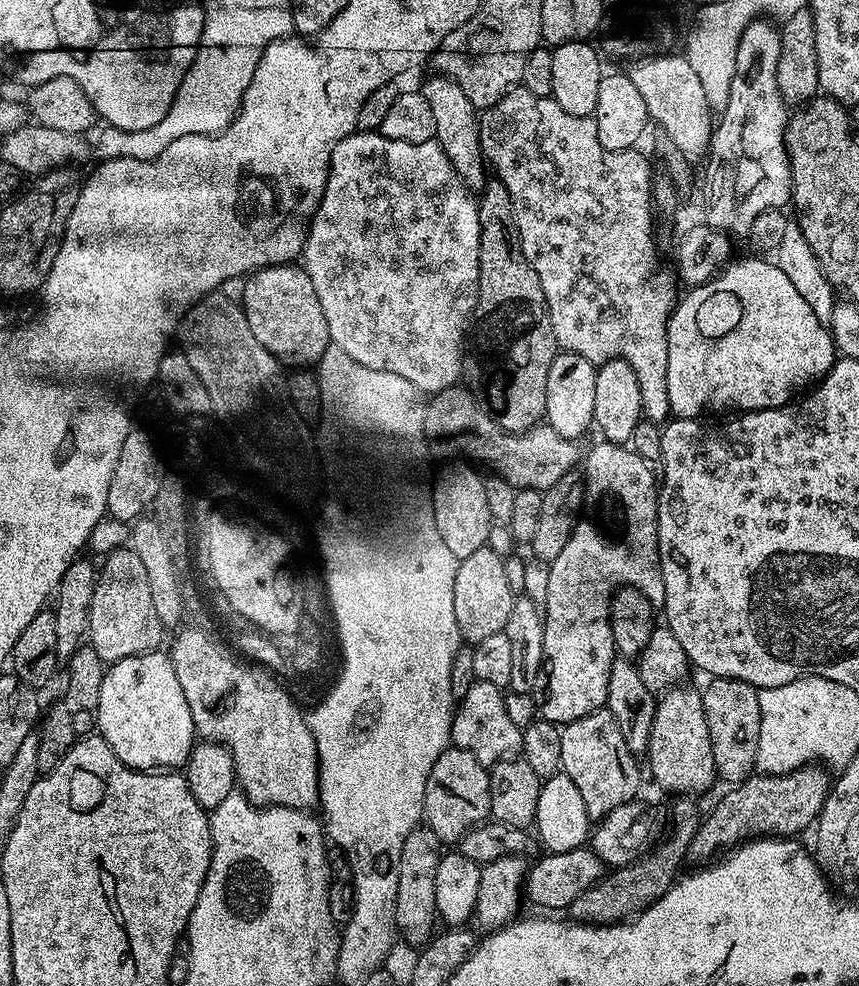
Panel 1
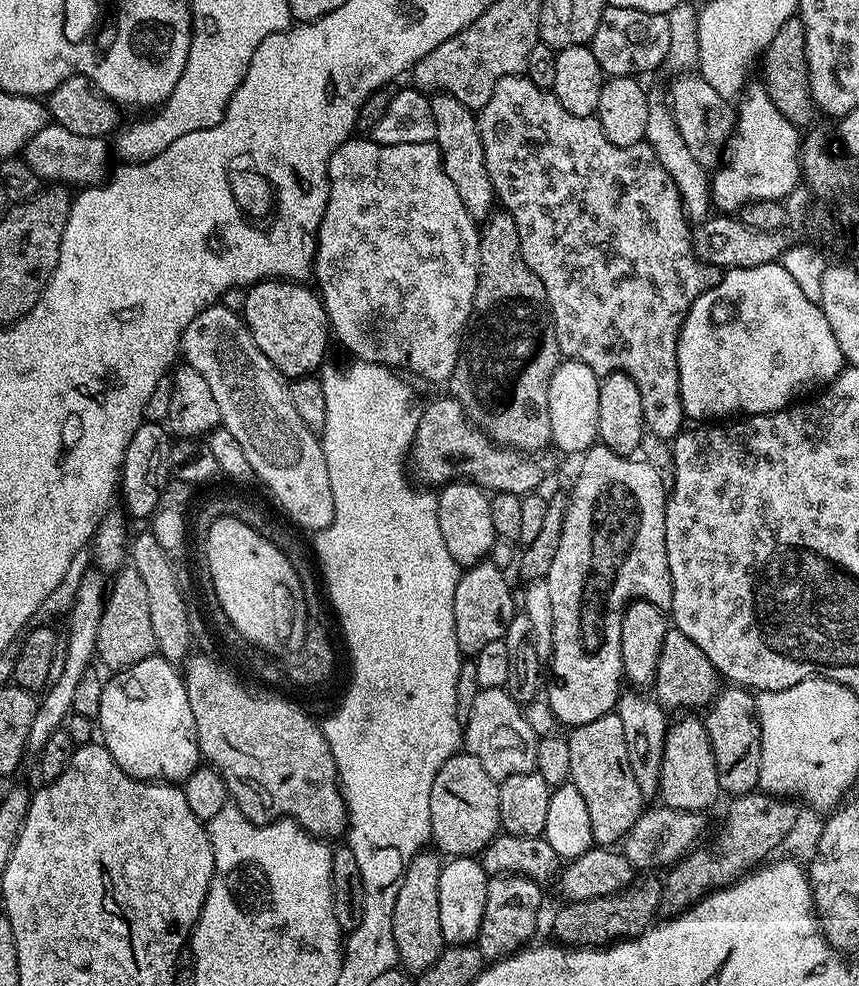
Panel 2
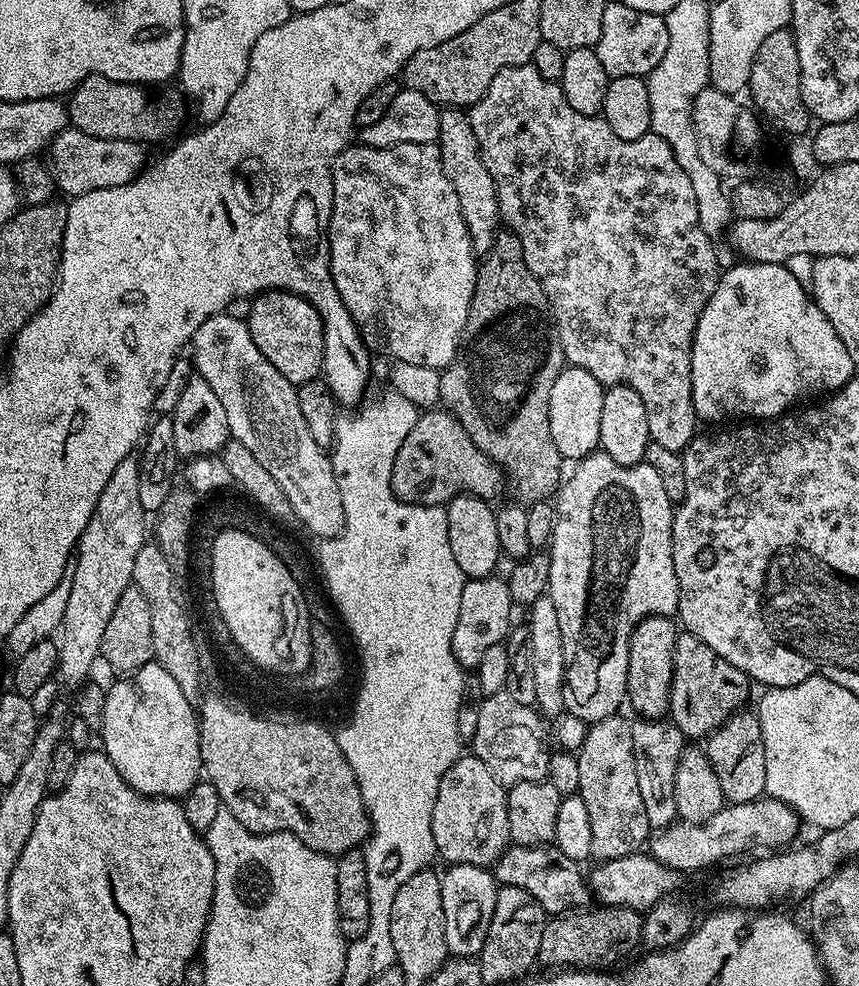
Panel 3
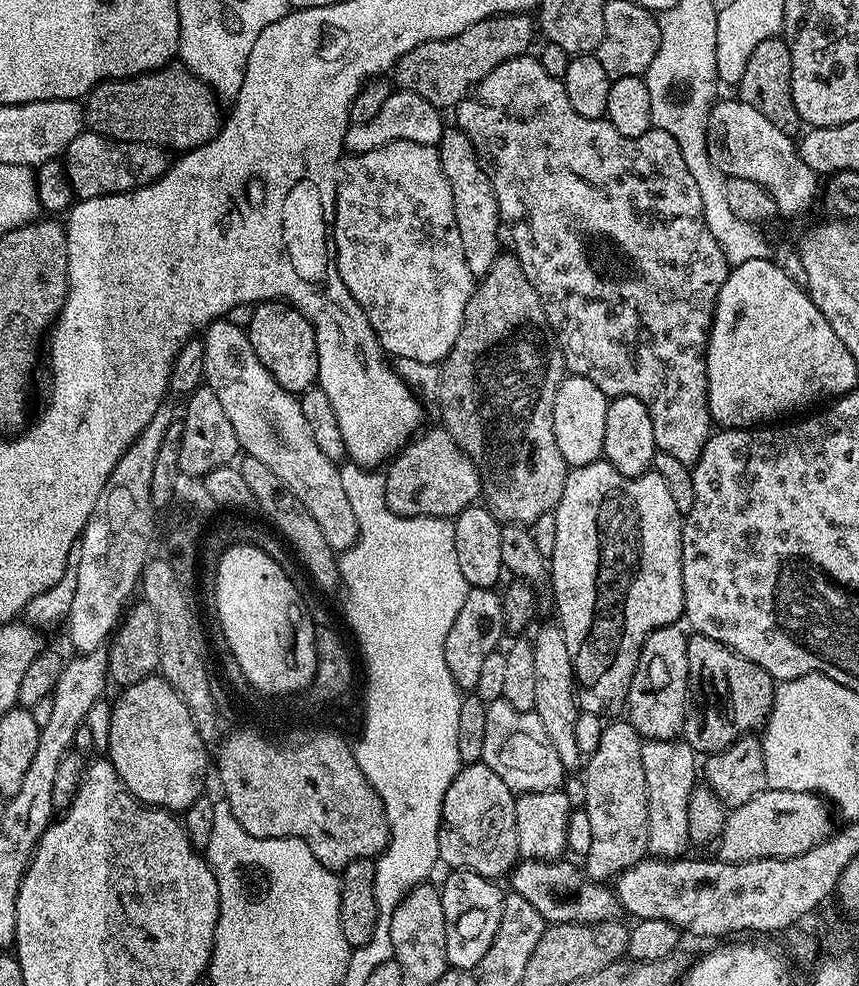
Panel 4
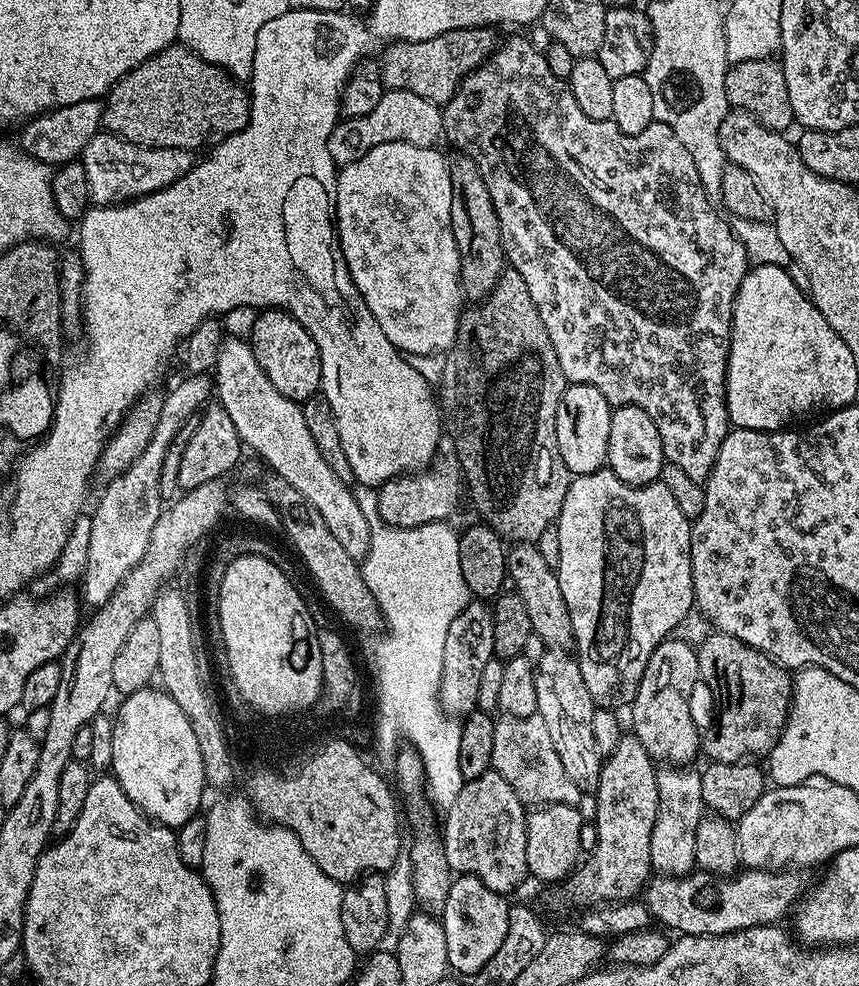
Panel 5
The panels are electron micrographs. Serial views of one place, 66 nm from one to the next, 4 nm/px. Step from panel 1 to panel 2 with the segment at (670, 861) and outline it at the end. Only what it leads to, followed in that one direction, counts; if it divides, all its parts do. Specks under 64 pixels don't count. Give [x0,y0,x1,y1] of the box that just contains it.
[552,878,661,946]

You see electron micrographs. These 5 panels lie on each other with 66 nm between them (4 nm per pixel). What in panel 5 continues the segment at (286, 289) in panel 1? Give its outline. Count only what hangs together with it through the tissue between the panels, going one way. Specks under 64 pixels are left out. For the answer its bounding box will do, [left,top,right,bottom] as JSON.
[250,308,322,402]

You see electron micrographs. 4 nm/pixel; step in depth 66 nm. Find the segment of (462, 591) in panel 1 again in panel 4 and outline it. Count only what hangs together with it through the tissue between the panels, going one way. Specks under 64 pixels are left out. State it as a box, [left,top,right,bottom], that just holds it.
[444,588,506,690]

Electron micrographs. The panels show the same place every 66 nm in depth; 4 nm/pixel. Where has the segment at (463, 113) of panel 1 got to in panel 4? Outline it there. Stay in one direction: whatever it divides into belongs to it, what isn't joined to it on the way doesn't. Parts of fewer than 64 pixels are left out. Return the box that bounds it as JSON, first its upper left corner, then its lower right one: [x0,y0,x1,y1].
[438,126,502,278]

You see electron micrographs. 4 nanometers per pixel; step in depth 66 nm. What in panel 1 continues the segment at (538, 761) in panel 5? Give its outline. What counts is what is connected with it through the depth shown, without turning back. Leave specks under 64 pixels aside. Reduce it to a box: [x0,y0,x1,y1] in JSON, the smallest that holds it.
[452,680,522,766]

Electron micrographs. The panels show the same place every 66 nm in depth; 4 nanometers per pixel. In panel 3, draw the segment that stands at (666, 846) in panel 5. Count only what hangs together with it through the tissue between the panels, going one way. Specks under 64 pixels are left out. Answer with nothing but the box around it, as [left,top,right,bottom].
[631,718,686,830]

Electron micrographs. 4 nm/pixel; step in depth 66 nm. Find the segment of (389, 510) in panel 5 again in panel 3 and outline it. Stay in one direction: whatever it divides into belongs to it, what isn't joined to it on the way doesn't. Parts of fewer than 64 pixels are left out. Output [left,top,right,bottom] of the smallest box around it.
[392,410,502,506]

